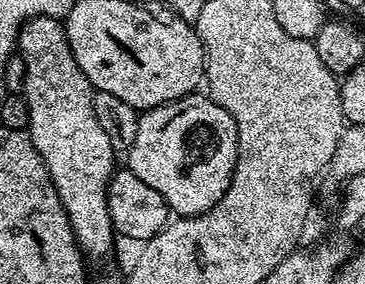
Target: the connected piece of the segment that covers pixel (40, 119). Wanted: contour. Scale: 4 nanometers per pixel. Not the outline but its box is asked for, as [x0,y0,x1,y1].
[18,16,118,258]

